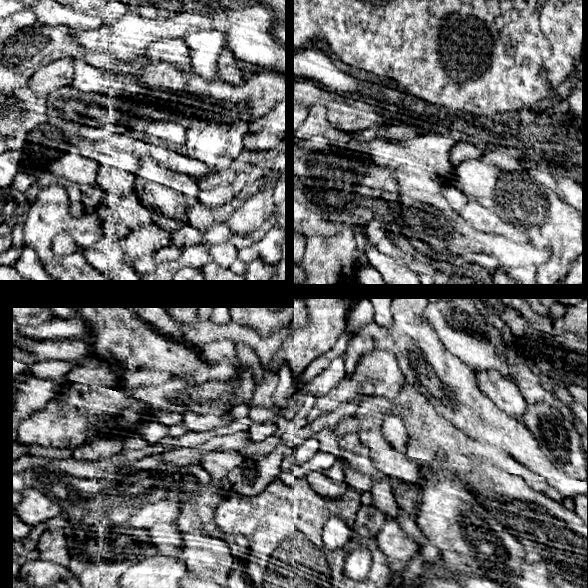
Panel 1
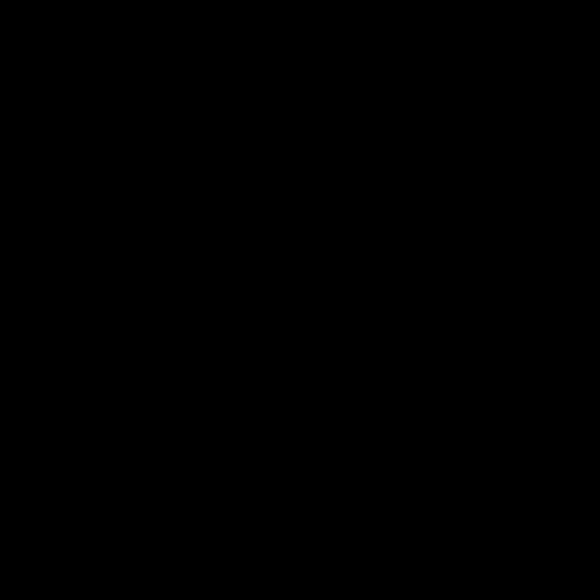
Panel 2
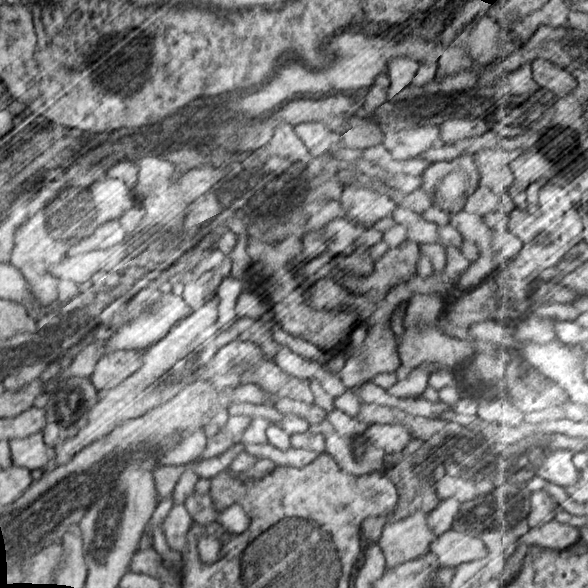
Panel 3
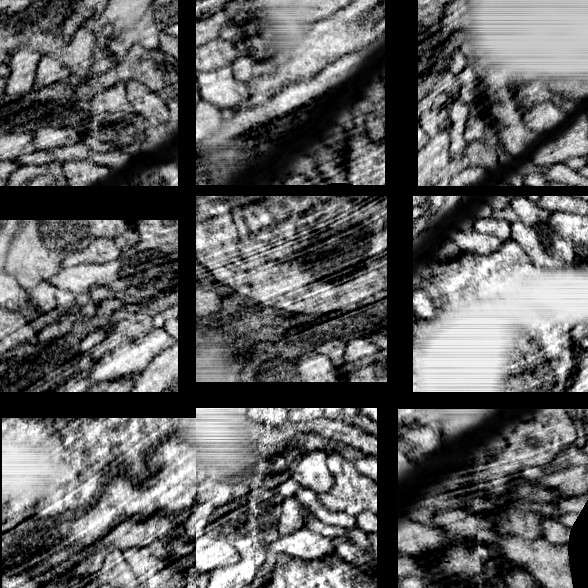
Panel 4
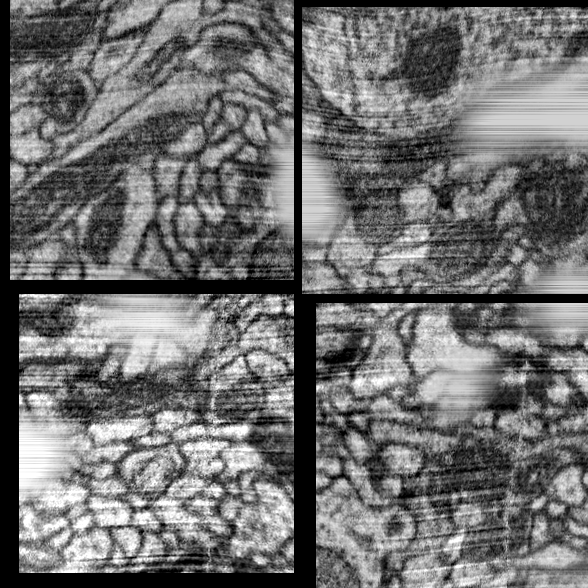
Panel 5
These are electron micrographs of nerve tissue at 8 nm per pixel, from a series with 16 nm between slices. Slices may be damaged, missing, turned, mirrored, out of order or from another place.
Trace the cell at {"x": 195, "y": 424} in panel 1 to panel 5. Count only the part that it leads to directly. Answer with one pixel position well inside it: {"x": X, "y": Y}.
{"x": 429, "y": 391}

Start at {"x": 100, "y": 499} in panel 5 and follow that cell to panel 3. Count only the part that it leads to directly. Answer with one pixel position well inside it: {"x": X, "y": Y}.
{"x": 422, "y": 232}

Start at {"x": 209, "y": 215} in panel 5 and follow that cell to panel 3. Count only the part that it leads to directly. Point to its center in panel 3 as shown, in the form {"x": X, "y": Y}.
{"x": 203, "y": 511}

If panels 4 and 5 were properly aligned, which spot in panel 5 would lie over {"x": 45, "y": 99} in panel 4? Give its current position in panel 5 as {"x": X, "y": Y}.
{"x": 160, "y": 380}

